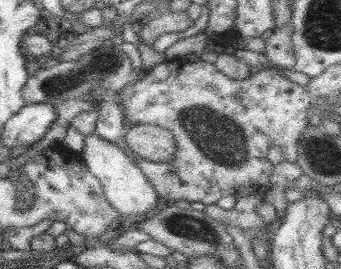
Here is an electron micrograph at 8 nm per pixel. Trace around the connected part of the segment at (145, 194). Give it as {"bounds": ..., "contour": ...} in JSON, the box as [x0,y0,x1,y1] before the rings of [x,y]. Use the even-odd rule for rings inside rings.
{"bounds":[80,132,163,220],"contour":[[[95,132],[84,137],[84,144],[80,155],[88,170],[102,184],[108,202],[119,214],[129,217],[137,216],[142,220],[150,210],[154,210],[163,203],[162,198],[159,197],[131,155],[122,151],[118,144],[111,143]]]}

